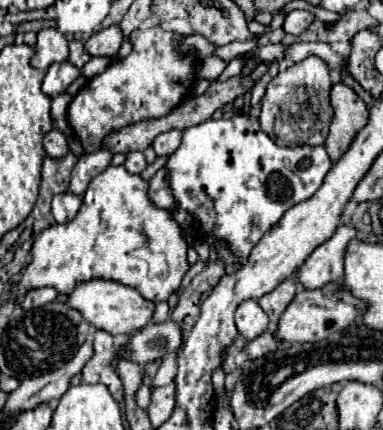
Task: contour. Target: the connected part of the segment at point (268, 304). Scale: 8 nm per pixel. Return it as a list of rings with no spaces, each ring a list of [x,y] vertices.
[[[288,278],[288,280],[284,280],[278,288],[274,288],[270,294],[262,296],[262,298],[258,300],[258,304],[260,304],[260,308],[268,314],[270,322],[272,322],[272,324],[278,324],[284,308],[292,302],[292,296],[296,296],[296,286],[294,286],[294,280]]]

